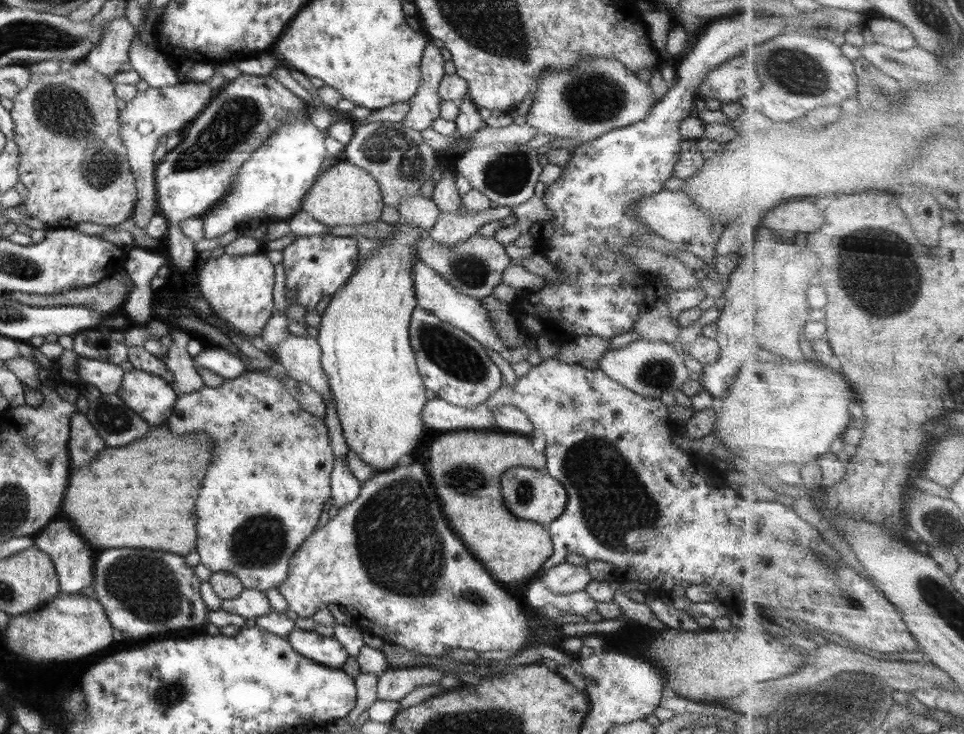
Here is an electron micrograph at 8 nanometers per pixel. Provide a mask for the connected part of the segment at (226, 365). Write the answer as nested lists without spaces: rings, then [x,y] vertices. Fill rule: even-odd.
[[[207,344],[200,354],[193,357],[195,368],[207,368],[224,379],[233,379],[237,373],[242,372],[243,364],[234,353],[212,344]]]

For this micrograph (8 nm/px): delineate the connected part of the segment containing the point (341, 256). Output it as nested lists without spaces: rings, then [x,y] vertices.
[[[301,236],[282,249],[281,261],[286,277],[285,288],[294,290],[296,298],[290,303],[301,304],[310,312],[324,296],[333,294],[347,283],[359,266],[358,244],[351,237],[336,236]]]

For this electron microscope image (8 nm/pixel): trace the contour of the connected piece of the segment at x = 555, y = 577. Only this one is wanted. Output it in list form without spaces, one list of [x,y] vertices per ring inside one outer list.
[[[564,561],[544,572],[541,579],[556,594],[567,595],[585,590],[592,576],[586,566],[576,566]]]

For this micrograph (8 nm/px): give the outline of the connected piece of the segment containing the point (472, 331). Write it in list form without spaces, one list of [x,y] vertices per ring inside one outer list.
[[[416,259],[413,262],[413,281],[417,306],[429,310],[435,314],[440,320],[449,322],[452,326],[463,330],[473,336],[484,348],[491,348],[500,354],[507,354],[508,348],[502,343],[502,339],[496,331],[492,323],[486,307],[482,305],[480,298],[474,298],[458,292],[451,284],[448,284],[436,270],[427,266],[425,262]]]

